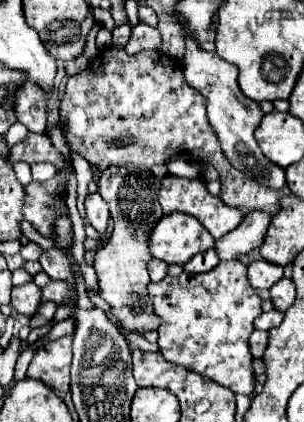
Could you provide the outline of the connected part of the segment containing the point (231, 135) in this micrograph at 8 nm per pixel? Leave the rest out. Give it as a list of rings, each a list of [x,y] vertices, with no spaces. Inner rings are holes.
[[[185,30],[185,40],[187,40],[187,54],[183,58],[185,78],[193,88],[197,88],[205,96],[207,120],[209,120],[213,132],[217,134],[217,140],[221,144],[225,158],[237,170],[241,170],[245,176],[257,180],[261,186],[281,190],[285,186],[285,170],[263,156],[263,152],[253,136],[255,128],[259,126],[259,122],[263,118],[263,110],[257,102],[253,102],[251,98],[245,98],[245,94],[241,94],[241,90],[237,86],[237,66],[225,62],[223,58],[219,58],[213,52],[201,50],[201,46],[187,36],[187,30]]]

